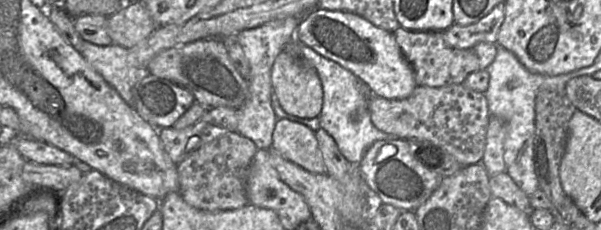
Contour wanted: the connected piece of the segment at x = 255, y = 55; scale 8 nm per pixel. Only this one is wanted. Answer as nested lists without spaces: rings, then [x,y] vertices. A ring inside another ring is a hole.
[[[291,16],[284,19],[273,20],[259,27],[242,30],[236,35],[227,37],[234,38],[235,41],[237,41],[242,46],[244,54],[250,63],[250,75],[248,78],[250,98],[241,109],[238,109],[238,124],[236,131],[241,135],[251,139],[258,149],[271,149],[273,141],[273,131],[278,119],[271,103],[272,68],[274,62],[277,56],[284,50],[285,46],[295,38],[297,27],[303,17],[304,16]]]

